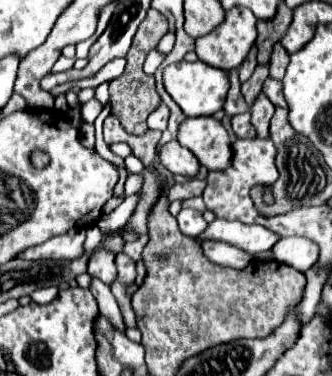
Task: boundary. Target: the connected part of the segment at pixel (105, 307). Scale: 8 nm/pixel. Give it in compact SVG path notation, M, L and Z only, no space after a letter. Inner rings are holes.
M93 278L93 284L91 284L91 294L95 296L97 304L99 304L99 312L105 314L119 330L125 330L125 324L121 320L121 310L115 302L115 296L111 292L111 288L107 288L105 284L101 284L99 280Z

